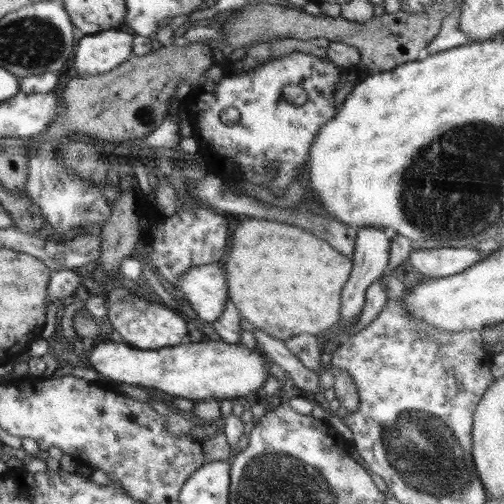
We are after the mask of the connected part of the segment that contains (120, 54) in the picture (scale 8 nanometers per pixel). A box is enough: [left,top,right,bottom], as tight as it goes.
[72,28,134,76]

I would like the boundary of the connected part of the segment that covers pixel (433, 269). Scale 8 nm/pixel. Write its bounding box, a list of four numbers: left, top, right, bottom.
[408,248,486,278]

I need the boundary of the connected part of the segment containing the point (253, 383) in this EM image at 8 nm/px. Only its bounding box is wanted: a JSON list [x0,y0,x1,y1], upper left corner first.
[88,338,269,401]

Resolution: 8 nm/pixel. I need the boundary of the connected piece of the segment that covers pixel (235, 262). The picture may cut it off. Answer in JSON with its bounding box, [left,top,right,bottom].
[223,220,353,340]

